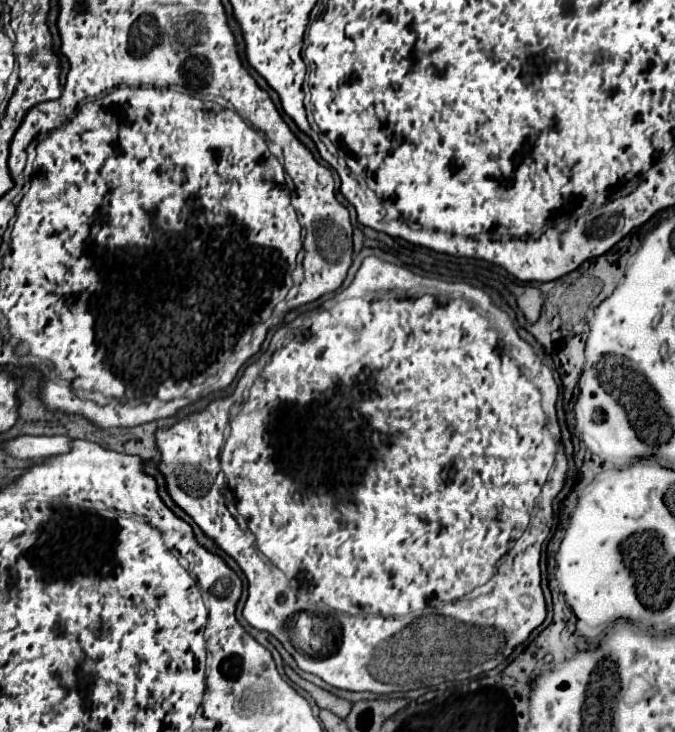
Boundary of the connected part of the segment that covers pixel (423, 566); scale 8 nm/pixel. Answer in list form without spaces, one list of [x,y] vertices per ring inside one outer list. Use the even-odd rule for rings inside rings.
[[[370,255],[370,257],[366,257],[366,259],[364,259],[364,261],[362,261],[362,265],[360,265],[360,269],[358,269],[358,273],[356,273],[356,277],[354,277],[354,281],[352,281],[352,283],[350,283],[350,287],[346,287],[346,289],[343,289],[343,290],[341,290],[341,291],[340,291],[340,292],[338,292],[338,293],[336,293],[336,294],[335,294],[335,295],[334,295],[334,296],[333,296],[333,297],[332,297],[332,298],[330,298],[330,299],[329,299],[329,300],[327,300],[327,301],[326,301],[326,302],[324,302],[324,303],[323,303],[323,306],[322,306],[322,308],[323,308],[323,309],[321,309],[321,307],[319,307],[319,308],[317,308],[317,309],[314,309],[314,310],[313,310],[313,312],[312,312],[312,311],[310,311],[310,312],[309,312],[309,313],[307,313],[307,314],[305,314],[305,315],[302,315],[302,317],[300,317],[300,319],[296,319],[296,321],[294,321],[294,323],[288,323],[288,325],[284,325],[284,327],[278,327],[278,328],[277,328],[277,329],[276,329],[276,330],[275,330],[275,332],[274,332],[274,334],[273,334],[273,337],[272,337],[272,339],[271,339],[271,341],[270,341],[270,345],[269,345],[269,347],[268,347],[268,349],[267,349],[267,351],[265,351],[265,352],[264,352],[264,353],[263,353],[263,354],[262,354],[262,355],[261,355],[261,356],[260,356],[260,358],[259,358],[259,360],[260,360],[260,359],[261,359],[261,360],[260,360],[260,361],[263,361],[263,362],[264,362],[264,361],[265,361],[265,362],[264,362],[264,363],[265,363],[265,365],[264,365],[264,367],[262,367],[262,371],[260,371],[260,373],[258,373],[258,379],[256,379],[256,381],[254,381],[254,383],[253,383],[253,385],[252,385],[252,387],[251,387],[251,386],[247,386],[247,385],[246,385],[246,384],[248,384],[248,383],[246,383],[246,382],[245,382],[245,377],[247,377],[247,375],[246,375],[246,374],[244,374],[244,375],[242,375],[242,376],[243,376],[243,377],[242,377],[242,378],[241,378],[241,379],[240,379],[240,380],[239,380],[239,382],[238,382],[238,385],[237,385],[237,387],[236,387],[236,389],[235,389],[235,390],[234,390],[234,392],[233,392],[233,393],[232,393],[232,395],[228,395],[228,397],[218,397],[218,399],[214,399],[214,401],[210,401],[210,403],[208,403],[208,405],[206,405],[206,407],[204,407],[204,409],[200,409],[200,411],[196,411],[196,413],[190,413],[190,415],[186,415],[186,417],[184,417],[184,419],[180,419],[180,421],[178,421],[178,423],[174,423],[174,425],[172,425],[172,427],[168,427],[168,429],[158,429],[158,431],[156,431],[156,449],[158,449],[158,453],[160,453],[160,461],[158,461],[158,471],[160,471],[160,473],[162,473],[162,475],[164,475],[164,481],[166,481],[166,491],[168,491],[168,495],[170,495],[170,497],[172,497],[172,501],[174,501],[174,503],[176,503],[176,505],[178,505],[178,507],[180,507],[180,509],[184,509],[184,511],[186,511],[186,513],[188,513],[188,515],[190,515],[190,517],[192,517],[192,519],[194,519],[194,521],[196,521],[196,523],[198,523],[198,527],[200,527],[200,529],[202,529],[202,531],[204,531],[204,535],[206,535],[206,537],[210,537],[210,539],[212,539],[212,541],[214,541],[214,543],[216,543],[216,545],[218,545],[218,547],[220,547],[220,549],[222,549],[222,551],[224,551],[224,553],[226,553],[226,555],[230,555],[230,557],[232,557],[232,559],[234,559],[234,561],[236,561],[236,563],[238,563],[238,565],[240,565],[240,569],[242,569],[242,571],[244,571],[244,575],[246,575],[246,579],[248,579],[248,601],[246,601],[246,605],[244,605],[244,611],[242,611],[242,615],[244,615],[244,619],[246,619],[246,621],[248,621],[248,623],[250,623],[250,625],[252,625],[252,627],[256,627],[256,629],[260,629],[260,631],[266,631],[266,633],[270,633],[270,635],[274,635],[274,637],[276,637],[276,639],[278,639],[278,641],[280,641],[280,643],[282,643],[282,645],[284,645],[284,649],[286,649],[286,651],[288,651],[288,653],[290,653],[290,655],[292,655],[292,657],[294,657],[294,661],[296,661],[296,663],[298,663],[298,667],[300,667],[300,669],[302,669],[302,671],[306,671],[306,673],[312,673],[312,675],[318,675],[318,677],[320,677],[320,679],[324,679],[324,681],[326,681],[326,683],[328,683],[328,685],[332,685],[332,687],[336,687],[336,689],[346,689],[346,691],[372,691],[372,693],[378,693],[378,695],[386,695],[386,693],[396,693],[396,691],[410,691],[410,689],[418,689],[418,687],[434,687],[434,685],[440,685],[440,679],[448,679],[448,681],[450,681],[450,679],[472,679],[472,677],[478,677],[478,675],[480,675],[480,673],[484,673],[484,671],[490,671],[490,669],[496,669],[496,667],[498,667],[498,665],[500,665],[500,663],[502,663],[502,661],[504,661],[504,657],[506,657],[506,659],[508,659],[508,657],[510,657],[510,655],[512,655],[512,651],[514,651],[514,649],[516,649],[516,647],[518,647],[518,645],[522,645],[522,643],[524,643],[524,641],[526,641],[526,639],[528,639],[528,637],[530,637],[530,633],[532,633],[532,631],[534,631],[534,629],[536,629],[536,627],[538,627],[538,625],[542,625],[542,623],[544,623],[544,619],[546,619],[546,603],[544,603],[544,595],[543,595],[543,591],[542,591],[542,589],[541,589],[541,571],[540,571],[540,567],[538,567],[538,561],[540,561],[540,559],[541,559],[541,547],[542,547],[542,544],[543,544],[543,542],[544,542],[544,541],[545,541],[545,540],[546,540],[546,538],[547,538],[547,537],[548,537],[548,535],[549,535],[549,534],[550,534],[550,532],[551,532],[551,529],[552,529],[552,527],[550,527],[550,523],[540,523],[540,521],[536,521],[536,523],[534,523],[534,521],[532,521],[532,517],[534,517],[534,513],[536,513],[536,507],[538,507],[538,501],[540,501],[540,497],[542,497],[542,493],[550,493],[550,491],[556,491],[556,489],[558,489],[558,493],[559,493],[559,492],[560,492],[560,491],[561,491],[561,489],[562,489],[562,488],[563,488],[563,486],[564,486],[564,483],[565,483],[565,481],[566,481],[566,478],[567,478],[567,470],[568,470],[568,460],[567,460],[567,457],[566,457],[566,454],[565,454],[565,452],[564,452],[564,448],[563,448],[563,445],[560,445],[560,444],[561,444],[561,429],[560,429],[560,425],[559,425],[559,422],[558,422],[558,418],[557,418],[557,412],[556,412],[556,401],[557,401],[557,399],[558,399],[558,395],[559,395],[559,391],[560,391],[560,389],[559,389],[559,386],[558,386],[558,385],[557,385],[557,383],[554,383],[554,377],[552,377],[552,371],[551,371],[551,369],[550,369],[550,368],[549,368],[549,367],[546,367],[546,365],[544,365],[544,363],[542,363],[542,361],[540,361],[540,359],[538,359],[538,357],[536,357],[536,355],[534,355],[534,351],[533,351],[533,349],[532,349],[532,347],[531,347],[531,346],[530,346],[530,345],[529,345],[529,344],[528,344],[528,343],[527,343],[527,342],[526,342],[526,341],[524,341],[524,340],[523,340],[523,339],[522,339],[522,338],[521,338],[521,337],[520,337],[520,336],[519,336],[519,334],[518,334],[518,332],[517,332],[517,331],[516,331],[516,329],[515,329],[515,327],[514,327],[514,325],[513,325],[513,323],[512,323],[512,321],[511,321],[511,320],[510,320],[510,318],[509,318],[509,316],[508,316],[508,315],[506,315],[506,313],[504,313],[504,311],[502,311],[502,309],[500,309],[500,307],[496,307],[496,305],[494,305],[494,303],[492,303],[492,300],[491,300],[491,298],[490,298],[490,297],[489,297],[489,295],[488,295],[488,294],[487,294],[487,293],[486,293],[486,292],[485,292],[485,291],[483,291],[483,290],[482,290],[482,289],[480,289],[480,288],[478,288],[478,287],[475,287],[475,286],[473,286],[473,285],[471,285],[471,284],[470,284],[470,283],[467,283],[467,282],[463,282],[463,281],[446,281],[446,279],[438,279],[438,277],[422,277],[422,275],[418,275],[418,273],[412,273],[412,271],[410,271],[410,269],[404,269],[404,267],[398,267],[398,265],[394,265],[394,263],[392,263],[392,262],[388,262],[388,261],[382,261],[382,259],[378,259],[378,257],[374,257],[374,255]],[[220,465],[221,465],[221,471],[222,471],[222,472],[223,472],[223,473],[224,473],[224,477],[225,477],[225,487],[224,487],[224,488],[223,488],[223,489],[221,489],[221,491],[222,491],[222,493],[223,493],[223,496],[224,496],[224,497],[222,497],[222,493],[220,493],[220,489],[218,489],[218,487],[216,487],[216,485],[214,485],[214,483],[212,483],[212,481],[214,481],[214,477],[216,477],[216,475],[218,475],[218,471],[220,471]],[[227,503],[234,503],[234,504],[236,504],[236,509],[237,509],[237,511],[238,511],[238,515],[237,515],[237,516],[236,516],[236,515],[235,515],[235,514],[234,514],[234,516],[235,516],[235,517],[238,517],[238,516],[239,516],[239,517],[244,517],[244,519],[245,519],[245,521],[246,521],[246,523],[247,523],[247,527],[248,527],[248,529],[247,529],[247,532],[246,532],[246,533],[244,533],[244,529],[242,529],[242,525],[240,525],[240,523],[238,523],[238,521],[236,521],[236,519],[234,519],[234,517],[232,517],[232,515],[230,515],[230,511],[229,511],[229,509],[228,509],[228,507],[226,507],[226,506],[227,506]],[[506,553],[509,553],[509,554],[510,554],[510,553],[513,553],[513,555],[514,555],[514,560],[513,560],[513,562],[510,562],[510,561],[509,561],[509,560],[507,560],[507,561],[506,561],[506,562],[505,562],[505,563],[504,563],[504,564],[503,564],[503,565],[502,565],[502,568],[499,568],[499,566],[501,566],[501,564],[502,564],[502,557],[504,557],[504,555],[506,555]],[[495,576],[496,576],[496,585],[494,585],[494,591],[492,591],[492,593],[490,593],[490,595],[480,595],[480,597],[476,597],[476,599],[472,599],[472,601],[461,601],[461,600],[462,600],[462,597],[467,597],[467,596],[468,596],[468,595],[469,595],[469,594],[470,594],[470,593],[471,593],[471,592],[474,592],[474,591],[477,591],[477,592],[478,592],[478,595],[479,595],[479,590],[475,590],[475,589],[476,589],[476,587],[480,587],[480,585],[484,585],[484,583],[488,583],[488,581],[490,581],[490,580],[491,580],[491,579],[492,579],[492,577],[495,577]],[[452,619],[454,619],[454,621],[462,621],[462,623],[468,623],[468,625],[476,625],[476,627],[452,627]],[[417,620],[418,620],[418,625],[416,625],[416,629],[404,629],[404,627],[408,627],[408,625],[410,625],[410,623],[411,623],[411,624],[412,624],[412,623],[414,623],[414,622],[415,622],[415,621],[417,621]]]

